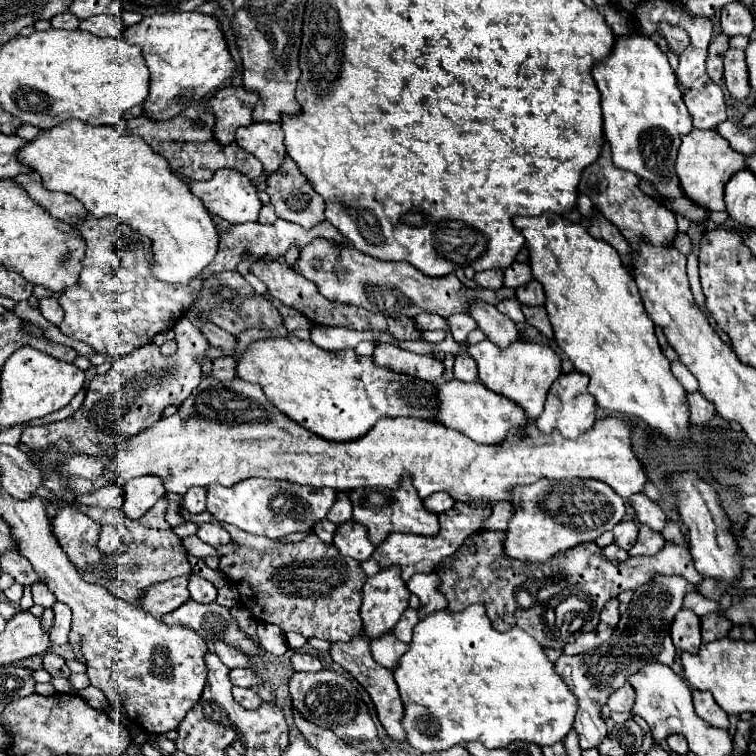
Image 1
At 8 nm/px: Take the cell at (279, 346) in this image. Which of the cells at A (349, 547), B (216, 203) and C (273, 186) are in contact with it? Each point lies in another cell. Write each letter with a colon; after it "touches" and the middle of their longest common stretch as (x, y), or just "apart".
A: apart
B: apart
C: apart

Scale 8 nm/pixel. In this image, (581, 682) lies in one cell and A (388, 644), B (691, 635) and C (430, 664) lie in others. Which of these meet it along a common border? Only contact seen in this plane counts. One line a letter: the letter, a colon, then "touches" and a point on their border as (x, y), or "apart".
A: apart
B: touches (670, 629)
C: touches (570, 692)

